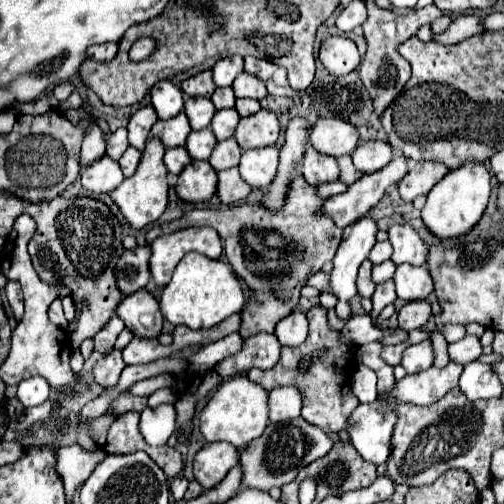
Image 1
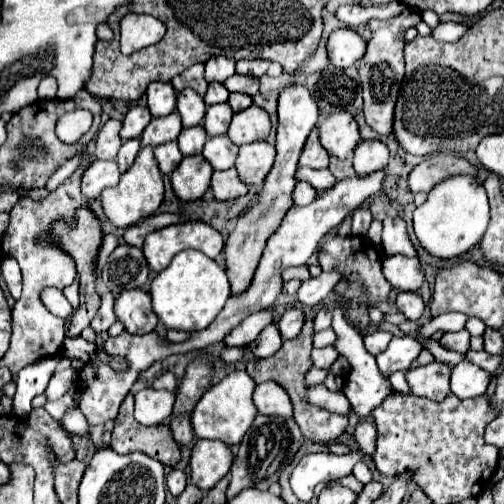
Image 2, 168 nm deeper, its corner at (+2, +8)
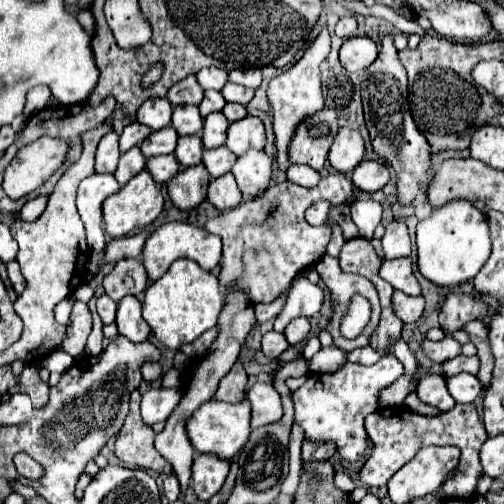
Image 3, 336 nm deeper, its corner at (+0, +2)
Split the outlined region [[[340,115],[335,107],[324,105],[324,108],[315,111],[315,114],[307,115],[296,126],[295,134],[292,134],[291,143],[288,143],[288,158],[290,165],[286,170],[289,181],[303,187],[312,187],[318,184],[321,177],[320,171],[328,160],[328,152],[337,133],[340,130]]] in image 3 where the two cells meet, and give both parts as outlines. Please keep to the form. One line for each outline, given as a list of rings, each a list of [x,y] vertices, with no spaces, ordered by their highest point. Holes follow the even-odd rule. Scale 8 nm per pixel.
[[[335,107],[324,108],[307,115],[296,126],[288,143],[290,163],[305,164],[320,172],[328,160],[328,152],[340,130],[340,115]]]
[[[290,163],[286,170],[286,176],[289,181],[299,184],[303,187],[312,187],[318,184],[321,177],[317,170],[313,170],[305,164]]]

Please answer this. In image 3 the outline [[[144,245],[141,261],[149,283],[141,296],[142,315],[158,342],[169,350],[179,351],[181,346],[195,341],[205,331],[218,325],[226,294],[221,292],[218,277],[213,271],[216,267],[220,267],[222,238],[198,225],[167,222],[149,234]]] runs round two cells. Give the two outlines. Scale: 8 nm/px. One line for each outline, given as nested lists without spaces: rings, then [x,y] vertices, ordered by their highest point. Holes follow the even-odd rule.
[[[167,222],[148,235],[143,247],[141,261],[147,272],[148,281],[161,278],[175,260],[182,258],[197,262],[203,270],[214,271],[220,267],[222,238],[204,230],[204,227],[185,222]]]
[[[182,258],[175,260],[161,278],[148,283],[141,296],[142,315],[158,342],[169,350],[179,351],[181,346],[218,325],[225,296],[214,272],[203,270],[193,260]]]

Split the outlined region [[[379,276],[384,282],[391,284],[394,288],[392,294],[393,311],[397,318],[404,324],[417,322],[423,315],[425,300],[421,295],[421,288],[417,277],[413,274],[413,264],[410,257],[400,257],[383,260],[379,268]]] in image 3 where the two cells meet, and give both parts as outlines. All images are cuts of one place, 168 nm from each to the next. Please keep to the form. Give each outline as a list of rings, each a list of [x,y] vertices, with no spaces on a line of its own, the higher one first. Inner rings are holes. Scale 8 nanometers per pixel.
[[[410,257],[383,260],[379,268],[379,276],[384,282],[391,284],[394,291],[401,291],[413,297],[421,295],[420,284],[413,274]]]
[[[393,291],[392,306],[397,318],[404,324],[410,324],[417,322],[422,317],[425,300],[423,295],[413,297],[401,291]]]

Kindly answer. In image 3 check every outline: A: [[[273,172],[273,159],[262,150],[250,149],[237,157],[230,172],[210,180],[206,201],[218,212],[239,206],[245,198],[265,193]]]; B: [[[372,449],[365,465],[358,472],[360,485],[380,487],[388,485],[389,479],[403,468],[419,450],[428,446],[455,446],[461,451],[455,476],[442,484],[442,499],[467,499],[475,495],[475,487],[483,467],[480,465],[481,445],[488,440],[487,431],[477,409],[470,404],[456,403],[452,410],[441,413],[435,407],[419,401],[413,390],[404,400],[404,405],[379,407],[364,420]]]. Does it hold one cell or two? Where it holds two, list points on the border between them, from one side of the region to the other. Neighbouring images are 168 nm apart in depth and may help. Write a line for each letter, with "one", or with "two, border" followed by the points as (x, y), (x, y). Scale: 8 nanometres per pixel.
A: two, border (231, 171), (239, 191), (245, 197)
B: two, border (404, 405), (422, 415), (431, 416), (442, 413)

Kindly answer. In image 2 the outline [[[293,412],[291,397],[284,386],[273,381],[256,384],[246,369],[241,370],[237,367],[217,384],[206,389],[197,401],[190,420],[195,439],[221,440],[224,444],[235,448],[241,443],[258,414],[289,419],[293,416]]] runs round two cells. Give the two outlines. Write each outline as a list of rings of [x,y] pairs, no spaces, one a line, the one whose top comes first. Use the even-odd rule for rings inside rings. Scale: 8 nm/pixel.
[[[238,367],[224,376],[217,384],[213,384],[199,398],[190,420],[195,439],[221,440],[224,444],[235,448],[258,415],[252,395],[256,383],[249,373]]]
[[[267,381],[256,384],[252,399],[258,414],[282,416],[285,419],[293,416],[294,406],[291,403],[291,397],[285,391],[284,386],[280,386],[277,382]]]

